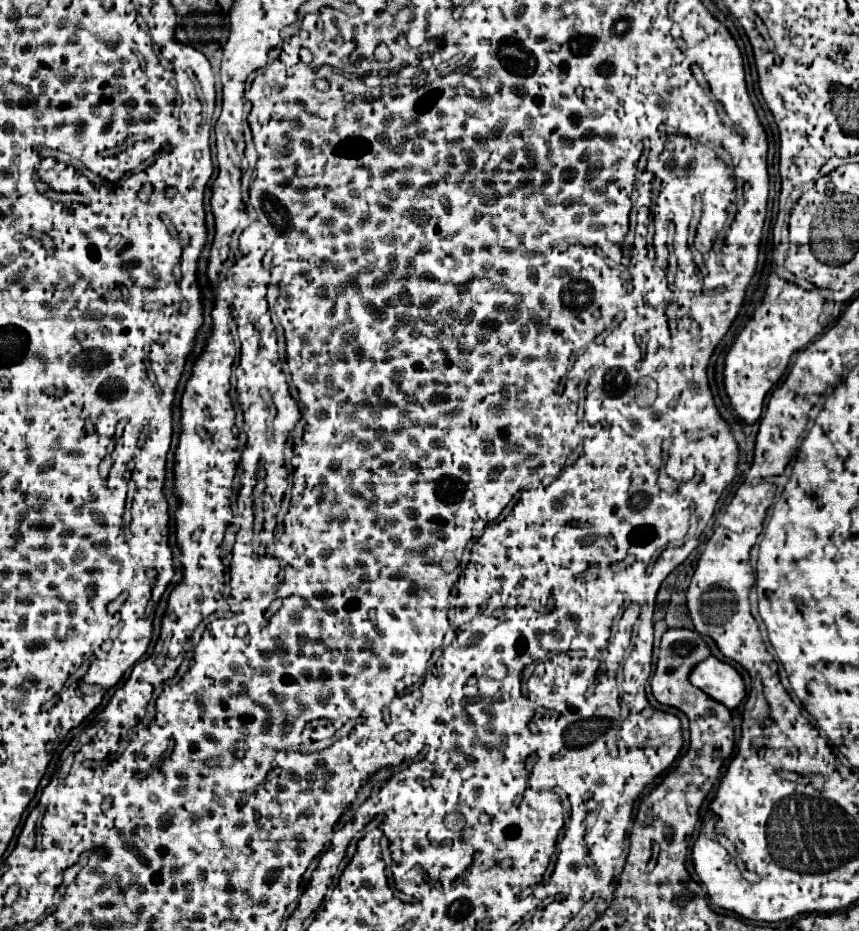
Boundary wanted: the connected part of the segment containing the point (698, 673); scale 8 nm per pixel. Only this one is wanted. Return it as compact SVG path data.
M713 655L697 663L689 679L695 687L699 687L709 697L723 703L729 709L735 709L747 695L741 673L731 663L721 661Z

